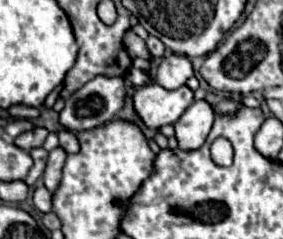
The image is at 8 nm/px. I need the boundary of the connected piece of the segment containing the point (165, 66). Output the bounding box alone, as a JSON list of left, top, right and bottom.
[157,55,193,89]

